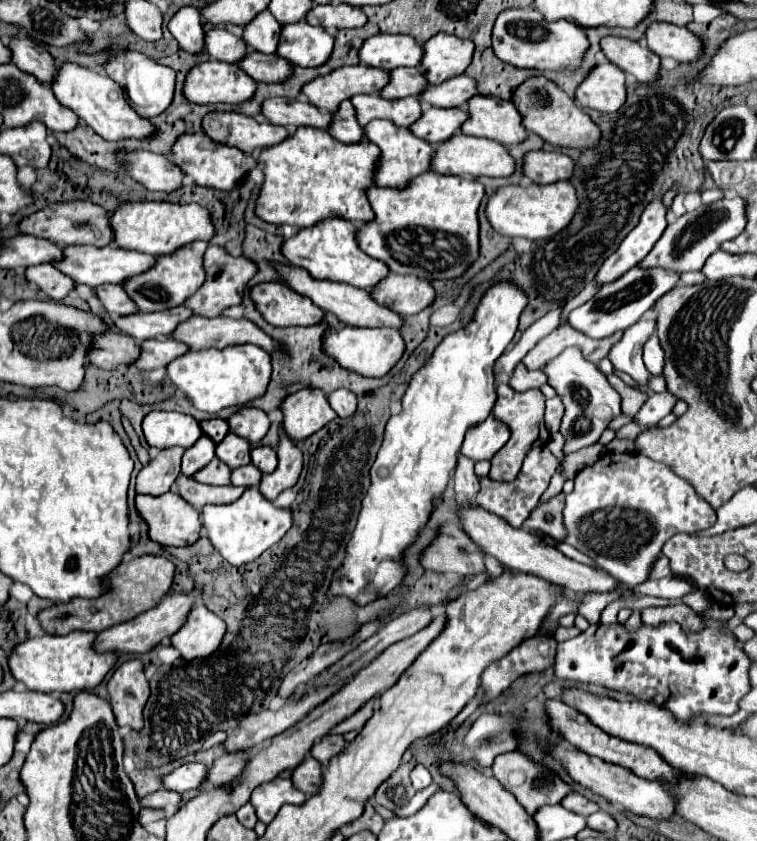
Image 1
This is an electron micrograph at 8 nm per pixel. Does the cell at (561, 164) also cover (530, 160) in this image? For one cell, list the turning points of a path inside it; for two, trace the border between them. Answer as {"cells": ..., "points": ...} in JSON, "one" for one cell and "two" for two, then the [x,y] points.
{"cells":"one","points":[[546,160]]}

